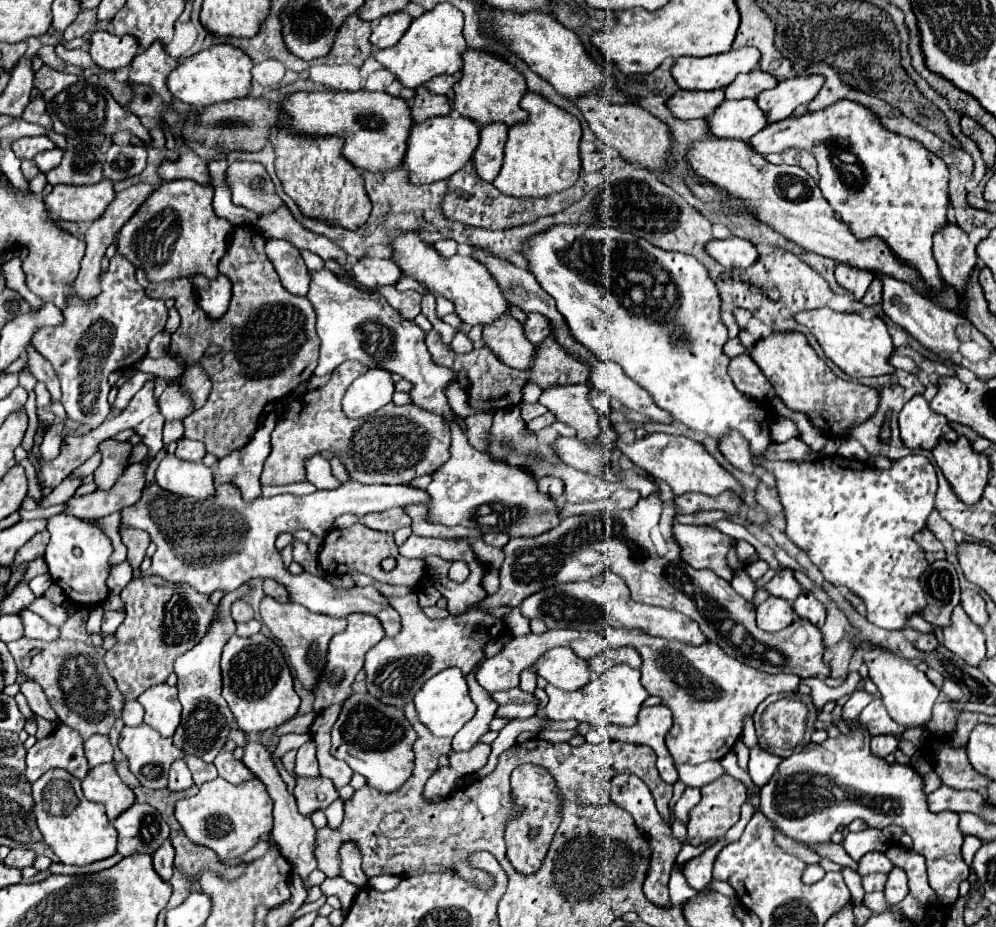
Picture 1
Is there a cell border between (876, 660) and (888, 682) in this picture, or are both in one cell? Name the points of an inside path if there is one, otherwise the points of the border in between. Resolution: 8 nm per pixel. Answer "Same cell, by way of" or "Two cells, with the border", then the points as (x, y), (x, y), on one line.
Same cell, by way of (888, 670)

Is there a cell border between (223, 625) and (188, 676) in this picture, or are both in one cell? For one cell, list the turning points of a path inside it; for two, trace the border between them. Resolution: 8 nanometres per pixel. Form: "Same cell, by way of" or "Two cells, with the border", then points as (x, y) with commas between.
Same cell, by way of (205, 653)

